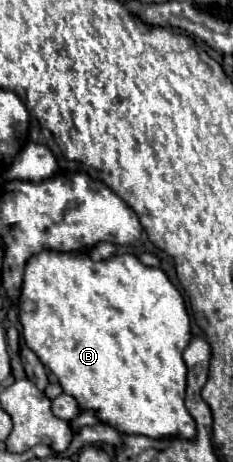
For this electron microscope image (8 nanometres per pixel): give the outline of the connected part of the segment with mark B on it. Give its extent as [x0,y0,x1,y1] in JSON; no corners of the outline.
[19,250,195,438]

